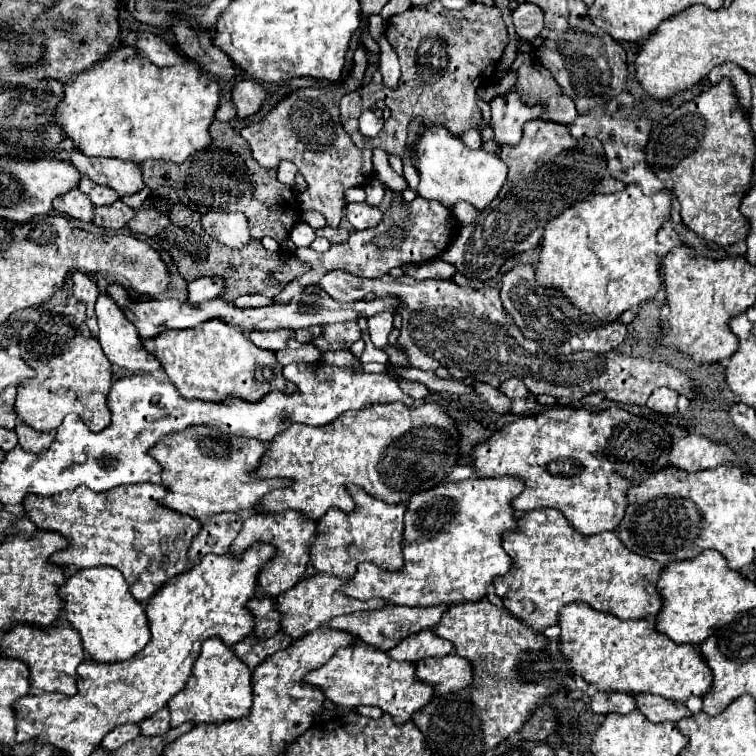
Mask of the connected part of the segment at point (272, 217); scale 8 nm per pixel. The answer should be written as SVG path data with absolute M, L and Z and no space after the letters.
M213 121L209 131L213 131L213 143L207 149L193 153L181 165L145 161L141 167L145 185L151 189L159 185L169 185L177 189L179 201L201 215L207 211L245 213L251 239L257 241L261 241L263 237L271 237L275 241L285 239L299 219L299 207L291 187L277 181L275 169L265 169L251 157L247 141L229 123Z

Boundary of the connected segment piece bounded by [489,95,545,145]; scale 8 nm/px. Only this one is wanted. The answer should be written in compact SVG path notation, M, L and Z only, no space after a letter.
M495 97L489 101L491 105L491 127L495 133L495 141L503 143L517 143L521 139L523 125L529 119L541 117L545 111L541 107L525 107L517 97Z

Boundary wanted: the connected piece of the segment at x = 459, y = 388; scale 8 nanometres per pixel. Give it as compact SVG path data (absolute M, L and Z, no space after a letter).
M389 365L391 369L393 369L393 375L395 377L403 377L403 379L409 379L409 381L419 381L419 383L423 383L431 393L457 393L457 395L463 395L463 393L473 393L473 387L471 385L465 385L463 381L457 381L457 379L439 379L433 371L421 371L421 369L403 369L403 367L393 367L393 365Z

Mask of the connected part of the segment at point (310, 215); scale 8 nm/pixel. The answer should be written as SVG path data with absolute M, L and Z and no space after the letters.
M307 211L302 214L304 222L309 224L313 229L322 228L327 225L325 218L321 213L316 211Z

